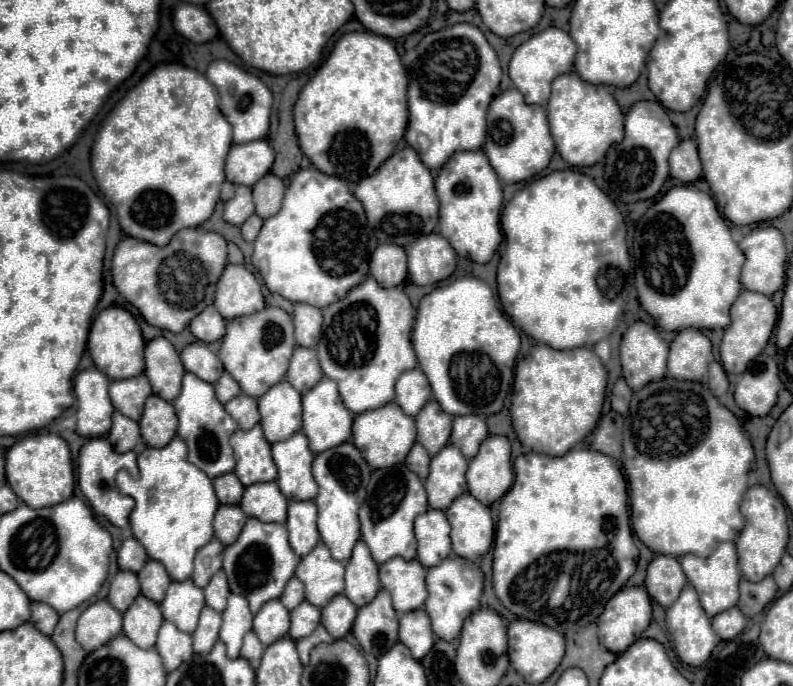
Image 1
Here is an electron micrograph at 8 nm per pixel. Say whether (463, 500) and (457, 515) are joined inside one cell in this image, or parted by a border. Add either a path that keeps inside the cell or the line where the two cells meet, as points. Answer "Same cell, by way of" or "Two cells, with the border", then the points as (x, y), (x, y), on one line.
Same cell, by way of (460, 508)

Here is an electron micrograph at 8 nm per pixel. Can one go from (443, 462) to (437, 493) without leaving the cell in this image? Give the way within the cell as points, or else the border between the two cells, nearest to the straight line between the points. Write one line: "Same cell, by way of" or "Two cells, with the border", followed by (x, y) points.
Same cell, by way of (436, 467)

